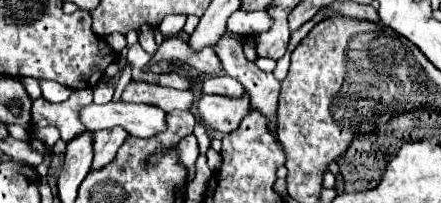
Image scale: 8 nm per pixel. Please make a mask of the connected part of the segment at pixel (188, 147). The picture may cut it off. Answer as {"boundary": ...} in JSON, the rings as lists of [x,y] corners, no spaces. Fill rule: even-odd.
{"boundary":[[[193,134],[185,136],[181,140],[181,144],[177,146],[177,154],[179,154],[179,160],[181,164],[185,164],[185,168],[189,170],[189,180],[191,176],[195,174],[195,160],[199,156],[199,146],[197,146],[197,138]]]}

